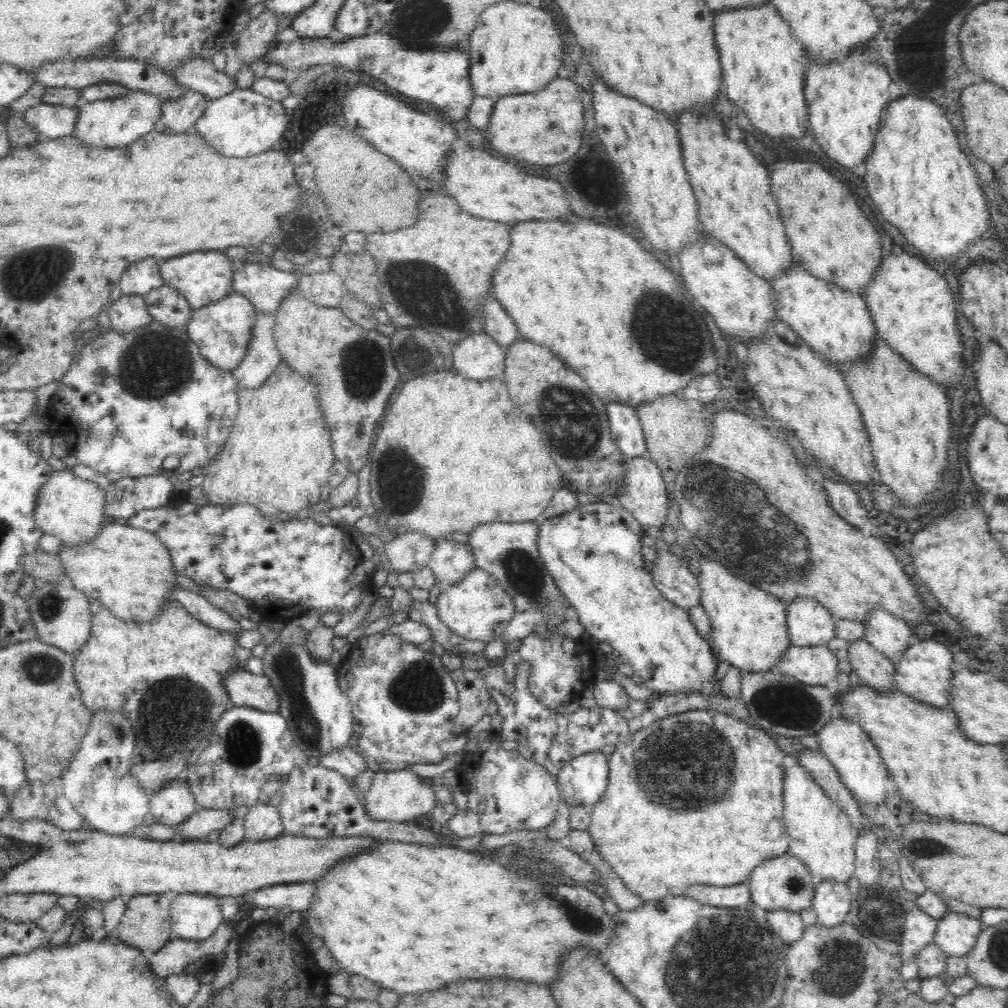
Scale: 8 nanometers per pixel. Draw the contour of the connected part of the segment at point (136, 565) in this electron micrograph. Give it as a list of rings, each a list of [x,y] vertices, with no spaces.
[[[106,523],[89,541],[81,545],[60,545],[57,553],[65,570],[65,580],[86,596],[98,599],[117,618],[133,623],[150,623],[162,614],[163,606],[170,601],[171,590],[178,587],[168,547],[152,532],[119,523]]]

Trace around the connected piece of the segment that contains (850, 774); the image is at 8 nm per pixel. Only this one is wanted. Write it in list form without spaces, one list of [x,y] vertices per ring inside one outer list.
[[[841,716],[830,720],[816,735],[821,754],[835,766],[842,784],[848,788],[855,800],[866,804],[880,804],[884,800],[895,800],[888,779],[887,766],[880,757],[876,745],[857,722],[848,722]]]

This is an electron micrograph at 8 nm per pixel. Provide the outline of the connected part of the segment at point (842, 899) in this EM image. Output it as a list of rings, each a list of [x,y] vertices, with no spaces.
[[[818,881],[811,904],[817,916],[816,924],[833,927],[844,923],[851,909],[851,903],[852,898],[847,883]]]

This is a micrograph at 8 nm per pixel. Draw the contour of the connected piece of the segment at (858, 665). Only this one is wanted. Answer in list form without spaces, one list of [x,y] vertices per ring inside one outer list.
[[[864,638],[849,643],[847,660],[858,674],[859,682],[876,691],[894,691],[895,663]]]

